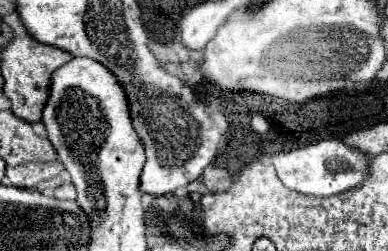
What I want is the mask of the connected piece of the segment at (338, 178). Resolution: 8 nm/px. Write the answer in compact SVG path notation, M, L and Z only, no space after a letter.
M320 140L316 144L308 144L298 150L274 156L274 166L284 186L300 194L314 194L314 196L332 196L358 186L366 178L364 168L368 166L368 162L370 156L346 146L340 140Z

